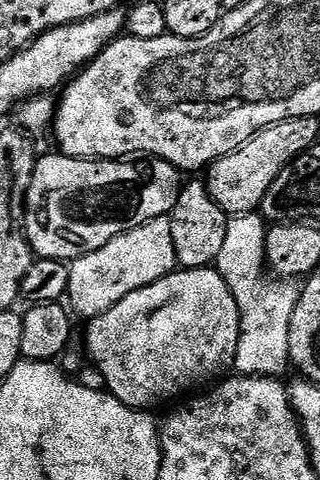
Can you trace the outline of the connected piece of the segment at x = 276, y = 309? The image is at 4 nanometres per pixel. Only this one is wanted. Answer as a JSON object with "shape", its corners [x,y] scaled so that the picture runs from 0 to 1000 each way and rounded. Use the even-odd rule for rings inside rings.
{"shape":[[[797,442],[719,454],[713,492],[700,496],[700,519],[688,525],[675,560],[713,592],[750,650],[750,708],[738,754],[747,765],[756,760],[753,777],[800,788],[869,788],[913,763],[906,685],[938,604],[916,585],[859,583],[838,569],[838,463],[813,448],[816,444]]]}

